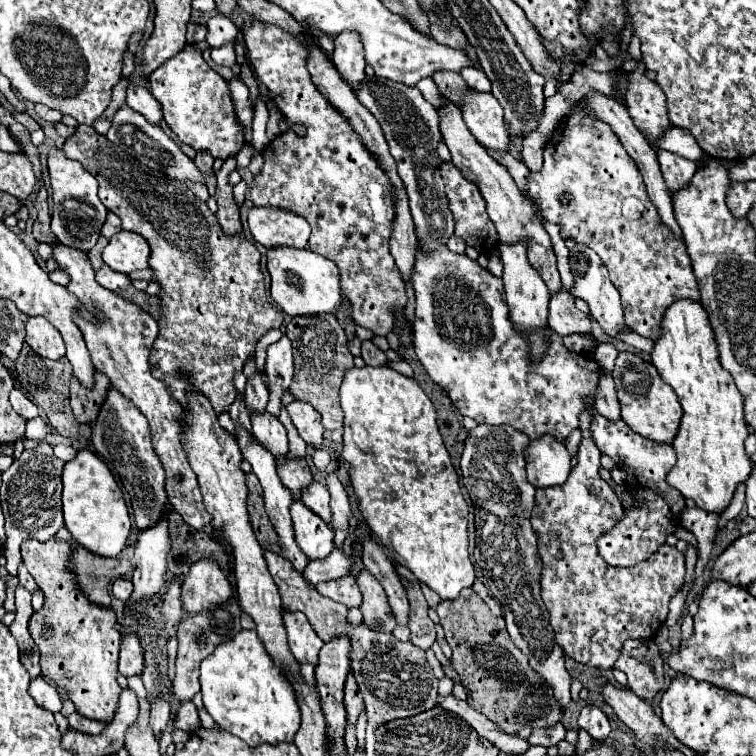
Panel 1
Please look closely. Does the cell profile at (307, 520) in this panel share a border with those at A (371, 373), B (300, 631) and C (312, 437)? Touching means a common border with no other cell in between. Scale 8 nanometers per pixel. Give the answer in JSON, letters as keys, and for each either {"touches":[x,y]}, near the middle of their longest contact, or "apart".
{"A":"apart","B":"apart","C":"apart"}

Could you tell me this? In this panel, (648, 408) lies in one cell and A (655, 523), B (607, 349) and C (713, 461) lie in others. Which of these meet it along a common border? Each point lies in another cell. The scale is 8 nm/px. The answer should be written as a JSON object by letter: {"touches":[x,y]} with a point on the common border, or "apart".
{"A":{"touches":[643,435]},"B":{"touches":[614,362]},"C":{"touches":[675,394]}}

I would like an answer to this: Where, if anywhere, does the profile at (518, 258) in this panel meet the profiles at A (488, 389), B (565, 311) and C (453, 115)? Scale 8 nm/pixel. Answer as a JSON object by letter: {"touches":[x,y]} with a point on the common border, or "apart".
{"A":{"touches":[522,331]},"B":{"touches":[548,311]},"C":{"touches":[529,261]}}

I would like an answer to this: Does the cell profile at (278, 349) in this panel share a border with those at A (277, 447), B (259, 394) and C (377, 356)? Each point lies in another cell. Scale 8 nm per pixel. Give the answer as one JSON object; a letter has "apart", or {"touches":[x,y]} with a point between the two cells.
{"A":{"touches":[271,413]},"B":{"touches":[268,388]},"C":"apart"}

